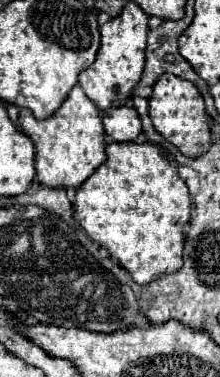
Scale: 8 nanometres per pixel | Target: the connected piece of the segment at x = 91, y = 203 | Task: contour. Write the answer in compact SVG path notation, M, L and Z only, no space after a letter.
M109 143L107 161L77 189L73 203L73 219L83 231L105 247L121 267L127 269L135 283L149 283L159 275L169 275L183 265L183 225L191 215L191 195L185 181L177 175L175 161L167 159L157 143Z

